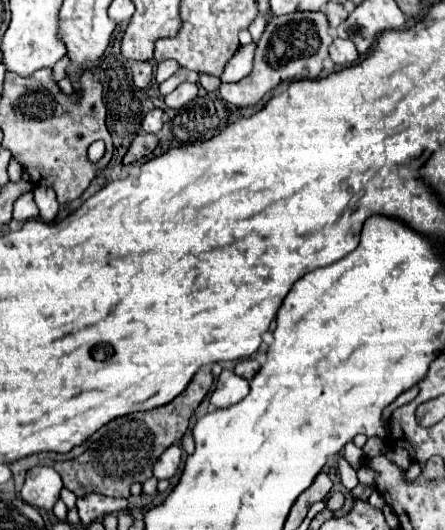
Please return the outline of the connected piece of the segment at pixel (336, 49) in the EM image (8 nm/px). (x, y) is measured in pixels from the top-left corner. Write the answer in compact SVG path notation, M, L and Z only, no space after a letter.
M336 38L330 44L330 58L334 60L336 66L350 66L350 64L354 64L358 60L358 50L350 40Z

